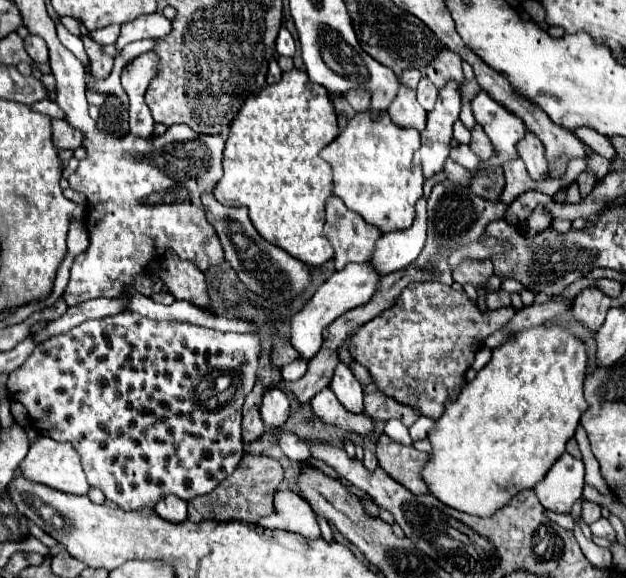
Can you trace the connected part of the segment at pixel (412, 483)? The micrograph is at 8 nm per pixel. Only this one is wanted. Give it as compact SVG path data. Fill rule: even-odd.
M383 434L377 440L377 460L379 460L379 466L391 478L395 478L415 496L429 494L429 488L425 480L421 478L421 472L429 462L427 452L419 452L415 448L401 446Z

